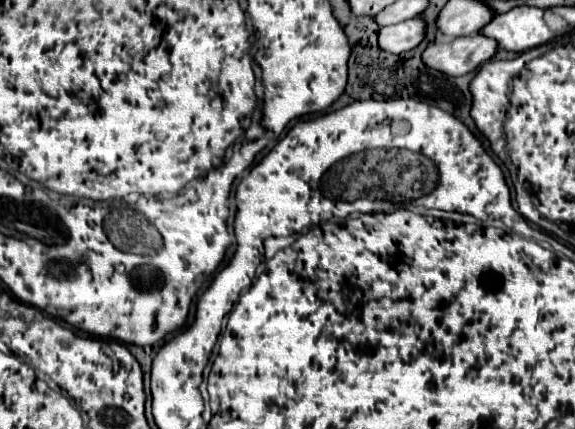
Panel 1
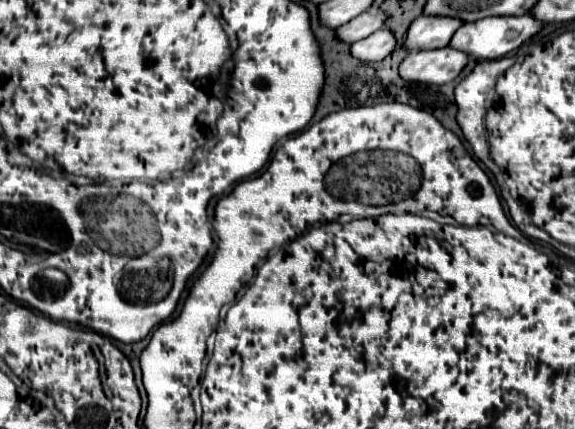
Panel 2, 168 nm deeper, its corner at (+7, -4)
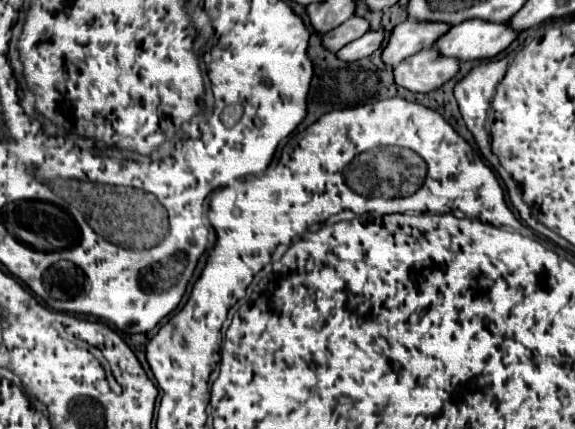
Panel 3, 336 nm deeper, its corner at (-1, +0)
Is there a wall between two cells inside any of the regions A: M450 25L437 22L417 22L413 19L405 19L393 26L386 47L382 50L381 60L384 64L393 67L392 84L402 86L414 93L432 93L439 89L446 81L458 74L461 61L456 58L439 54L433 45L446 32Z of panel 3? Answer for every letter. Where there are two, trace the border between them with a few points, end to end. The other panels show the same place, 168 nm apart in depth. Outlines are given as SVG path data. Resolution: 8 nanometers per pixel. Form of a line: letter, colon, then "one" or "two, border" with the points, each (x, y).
A: two, border (432, 48), (425, 48), (408, 55), (393, 67)

